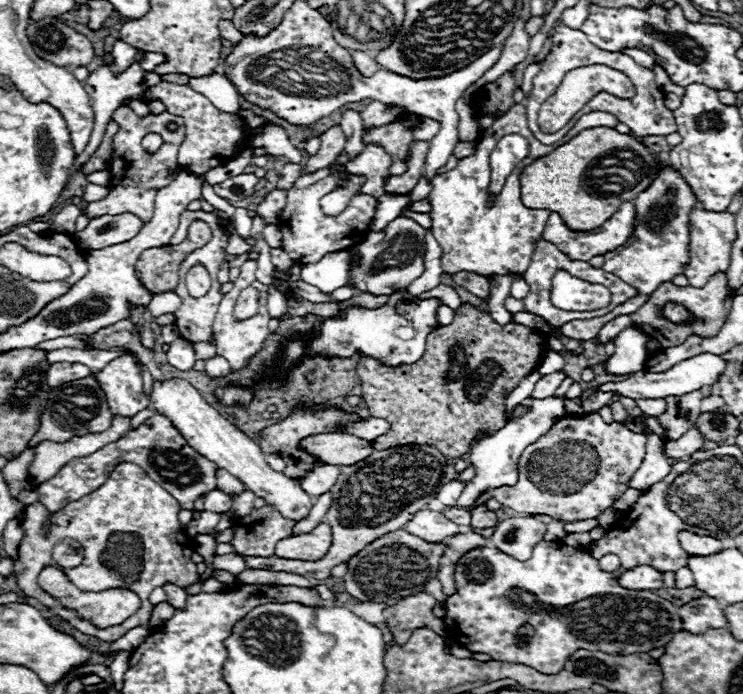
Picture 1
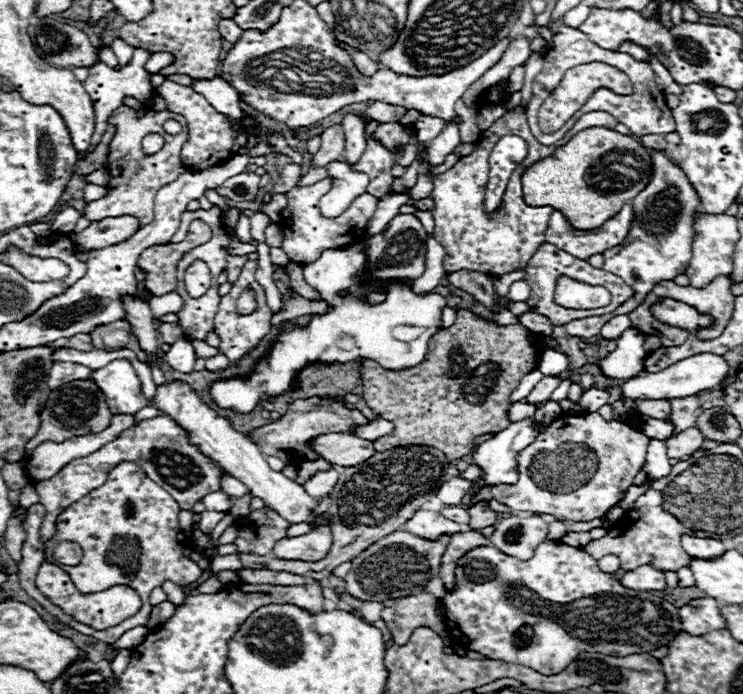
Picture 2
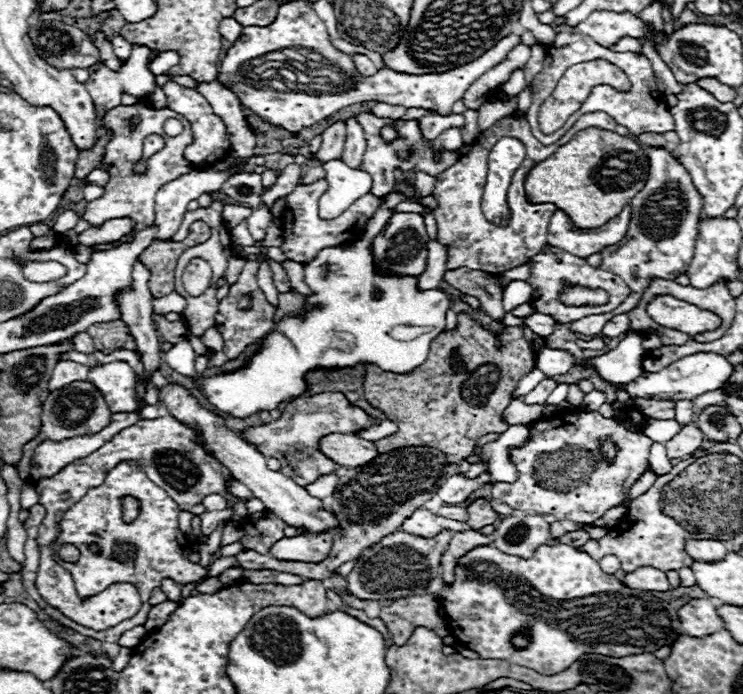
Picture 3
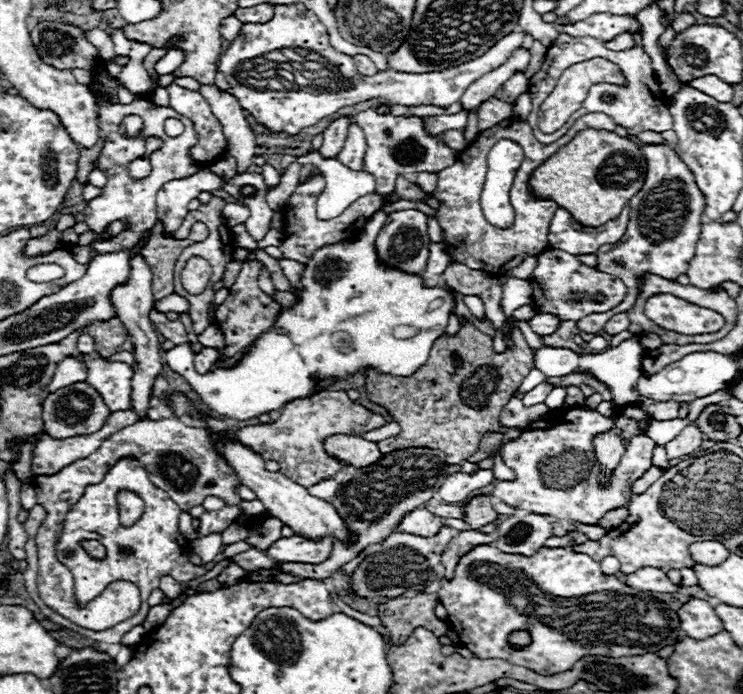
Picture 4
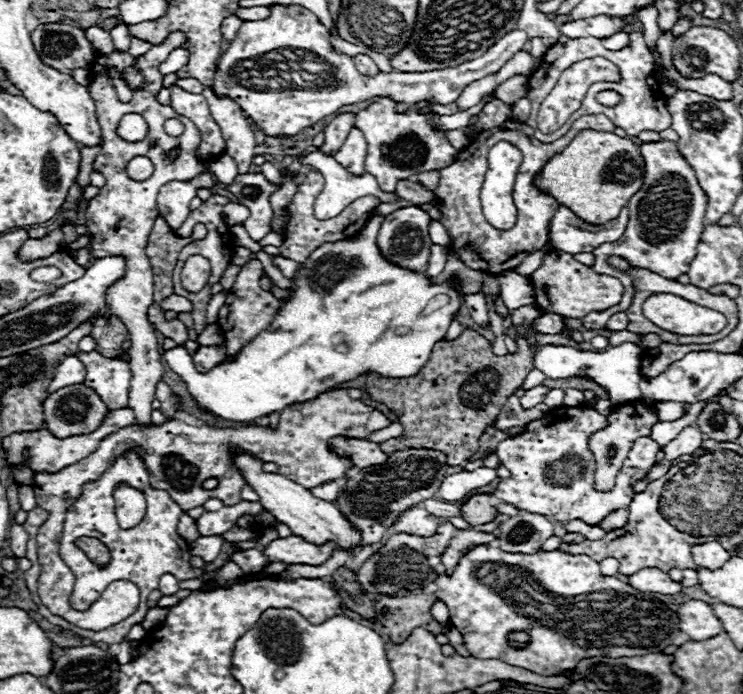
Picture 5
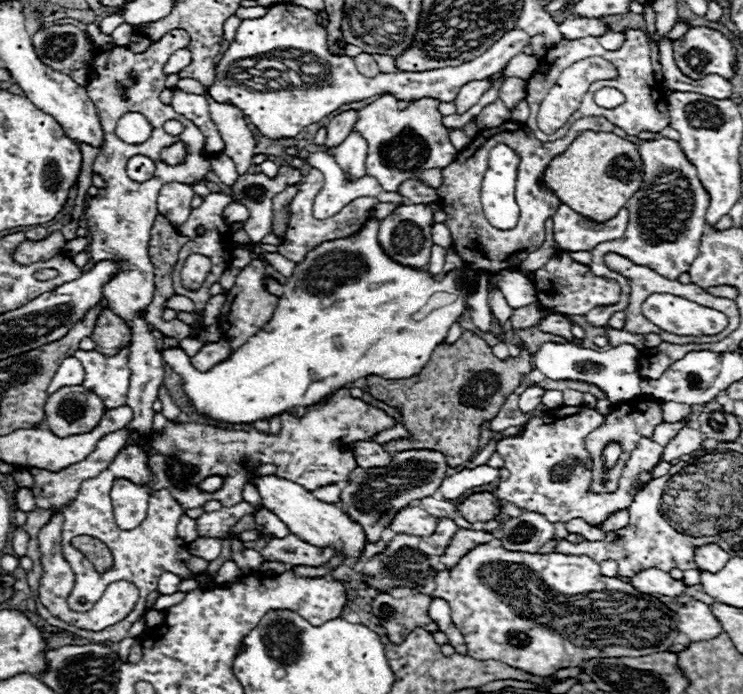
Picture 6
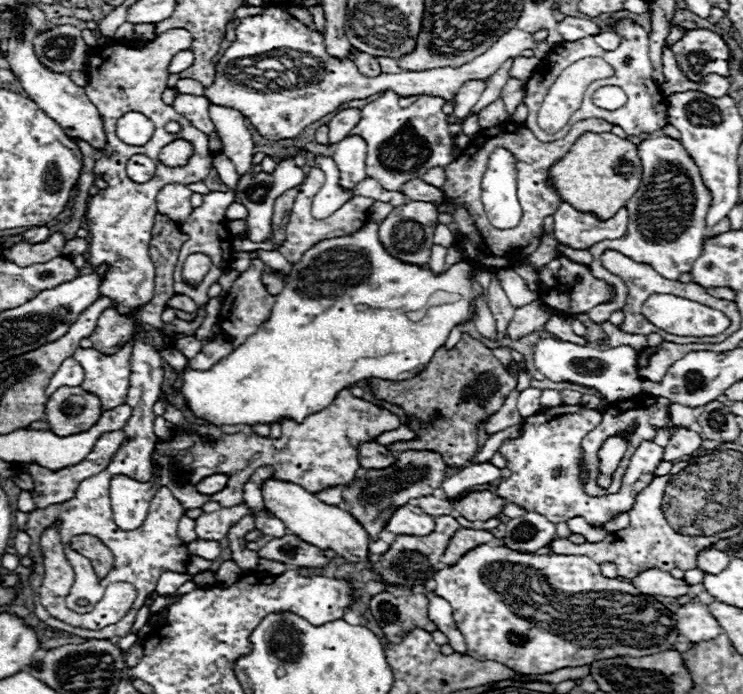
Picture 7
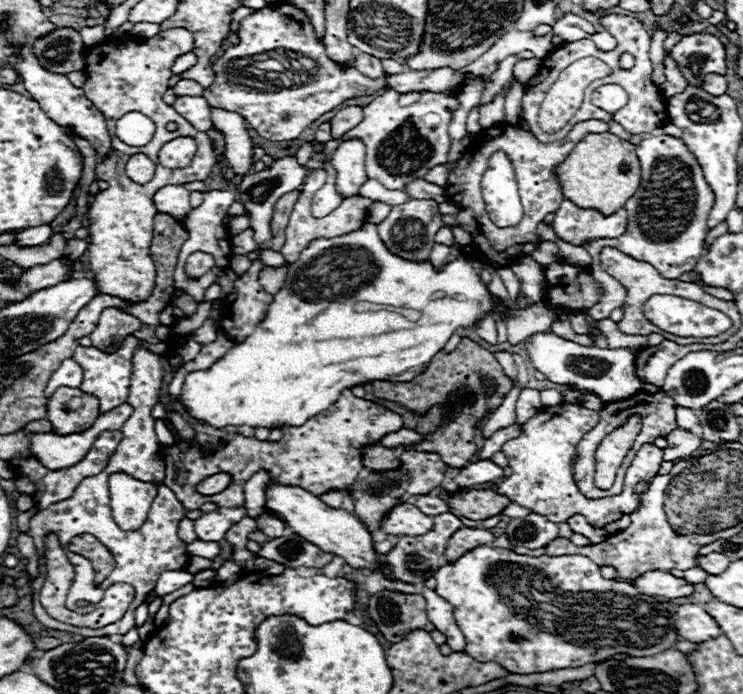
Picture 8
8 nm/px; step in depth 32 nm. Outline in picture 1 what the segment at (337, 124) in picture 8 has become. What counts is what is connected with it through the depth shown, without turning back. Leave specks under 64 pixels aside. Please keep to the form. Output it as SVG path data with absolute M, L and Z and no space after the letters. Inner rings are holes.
M332 126L320 138L322 138L322 146L320 146L320 150L318 150L316 156L308 158L308 162L304 166L306 168L306 174L316 172L320 168L326 168L330 162L334 162L344 152L346 136L344 136L344 132L342 132L340 126Z

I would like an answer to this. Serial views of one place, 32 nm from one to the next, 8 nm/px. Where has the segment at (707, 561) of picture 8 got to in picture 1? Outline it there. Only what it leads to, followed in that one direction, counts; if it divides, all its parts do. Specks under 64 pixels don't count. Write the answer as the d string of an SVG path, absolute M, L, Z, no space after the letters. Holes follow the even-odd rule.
M680 530L678 534L678 540L682 544L682 548L694 556L706 556L706 554L712 554L712 552L718 552L722 546L722 542L718 538L710 538L710 536L698 536L694 532L688 532L688 530Z

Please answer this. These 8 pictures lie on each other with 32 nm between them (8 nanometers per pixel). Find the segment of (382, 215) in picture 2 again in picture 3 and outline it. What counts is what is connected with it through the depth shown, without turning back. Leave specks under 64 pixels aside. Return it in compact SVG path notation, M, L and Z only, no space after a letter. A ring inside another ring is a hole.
M397 192L386 195L372 220L368 220L360 240L342 244L340 248L326 248L318 252L316 260L304 266L304 282L314 292L306 302L310 306L322 304L324 308L310 310L304 322L300 318L280 320L274 332L264 338L262 350L244 370L206 378L202 392L216 410L238 418L252 416L260 410L270 412L282 400L304 392L304 374L312 368L346 368L372 362L386 372L400 374L426 360L430 340L444 330L444 312L450 308L448 296L440 290L418 292L416 278L376 274L368 248L368 240L384 230L386 222L396 212L396 205L404 200L406 196ZM372 294L382 294L382 300L374 300ZM400 324L418 326L424 328L424 332L414 340L402 342L392 338L392 328Z

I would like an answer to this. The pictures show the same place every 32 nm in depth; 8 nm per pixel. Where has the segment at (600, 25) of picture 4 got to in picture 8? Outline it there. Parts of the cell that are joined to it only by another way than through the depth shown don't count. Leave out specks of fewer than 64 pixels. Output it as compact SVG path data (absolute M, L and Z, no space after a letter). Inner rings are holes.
M564 14L560 20L554 24L554 34L558 34L566 42L576 42L582 40L586 34L594 34L596 26L580 16L574 14Z

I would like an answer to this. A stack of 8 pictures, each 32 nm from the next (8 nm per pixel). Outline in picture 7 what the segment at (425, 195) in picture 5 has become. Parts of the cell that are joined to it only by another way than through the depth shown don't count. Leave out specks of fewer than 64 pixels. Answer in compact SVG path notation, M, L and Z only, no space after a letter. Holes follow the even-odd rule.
M420 178L412 180L412 182L406 182L400 192L408 198L408 200L418 200L418 202L436 202L436 204L442 204L444 202L444 196L438 188L434 186L428 186L426 182L422 182Z

